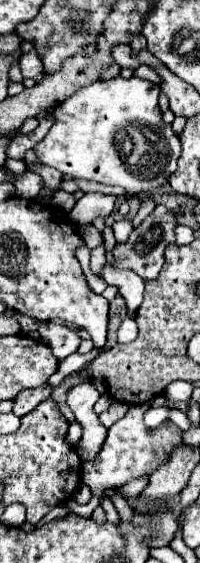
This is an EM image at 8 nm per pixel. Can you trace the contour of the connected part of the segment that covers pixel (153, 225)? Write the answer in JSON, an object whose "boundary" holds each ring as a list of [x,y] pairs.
{"boundary":[[[157,206],[129,236],[127,242],[117,244],[113,248],[113,256],[115,256],[115,266],[117,268],[131,268],[135,270],[143,280],[153,280],[159,276],[161,268],[163,268],[163,256],[165,250],[175,244],[175,228],[177,228],[177,216],[175,212],[171,212],[165,206]]]}

